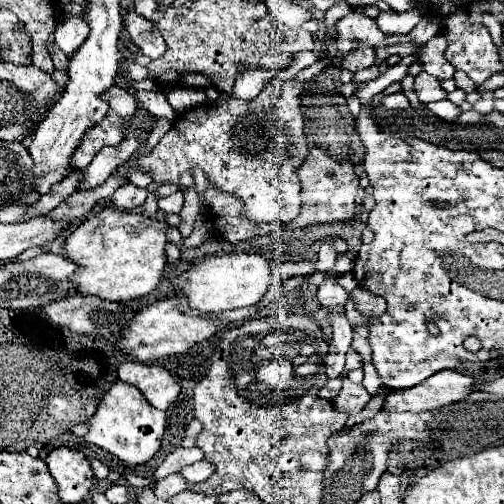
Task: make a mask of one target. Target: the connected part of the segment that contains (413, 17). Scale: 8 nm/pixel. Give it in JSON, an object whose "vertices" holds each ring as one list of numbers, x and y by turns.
{"vertices":[[418,9,412,11,380,11,376,17,376,25,382,33,410,33,418,23,420,23,422,15]]}

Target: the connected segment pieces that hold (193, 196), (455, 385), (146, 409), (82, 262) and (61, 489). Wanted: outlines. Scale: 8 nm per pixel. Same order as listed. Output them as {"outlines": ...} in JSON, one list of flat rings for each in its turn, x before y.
{"outlines":[[[196,185,182,187,182,193,184,193,184,207,180,211,180,217,182,217,180,235,188,237,192,233,192,225,194,225,198,213,200,213,200,197,198,197,198,191,196,191]],[[438,371,430,379,408,387,408,389,386,389,384,411,434,411,446,407,446,403,456,403,462,395,472,393,472,383,476,379,462,375,458,371]],[[118,381,106,391,96,413,88,419,88,433,84,435,84,439,92,445,110,451,124,463,144,465,158,453,164,427,166,427,164,411,150,407,150,403,146,403,146,399,136,387]],[[106,207,100,215,86,219,64,243,64,257,78,265,70,283,80,295,94,295,110,301,138,299,154,291,166,265,164,247,168,225,142,213,128,213]],[[68,447,52,449,46,455,46,465,58,483,58,497,64,503,78,503,88,499,94,491,94,475,84,453]]]}

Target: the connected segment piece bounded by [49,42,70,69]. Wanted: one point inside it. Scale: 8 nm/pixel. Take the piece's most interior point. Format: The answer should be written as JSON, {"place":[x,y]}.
{"place":[61,61]}

